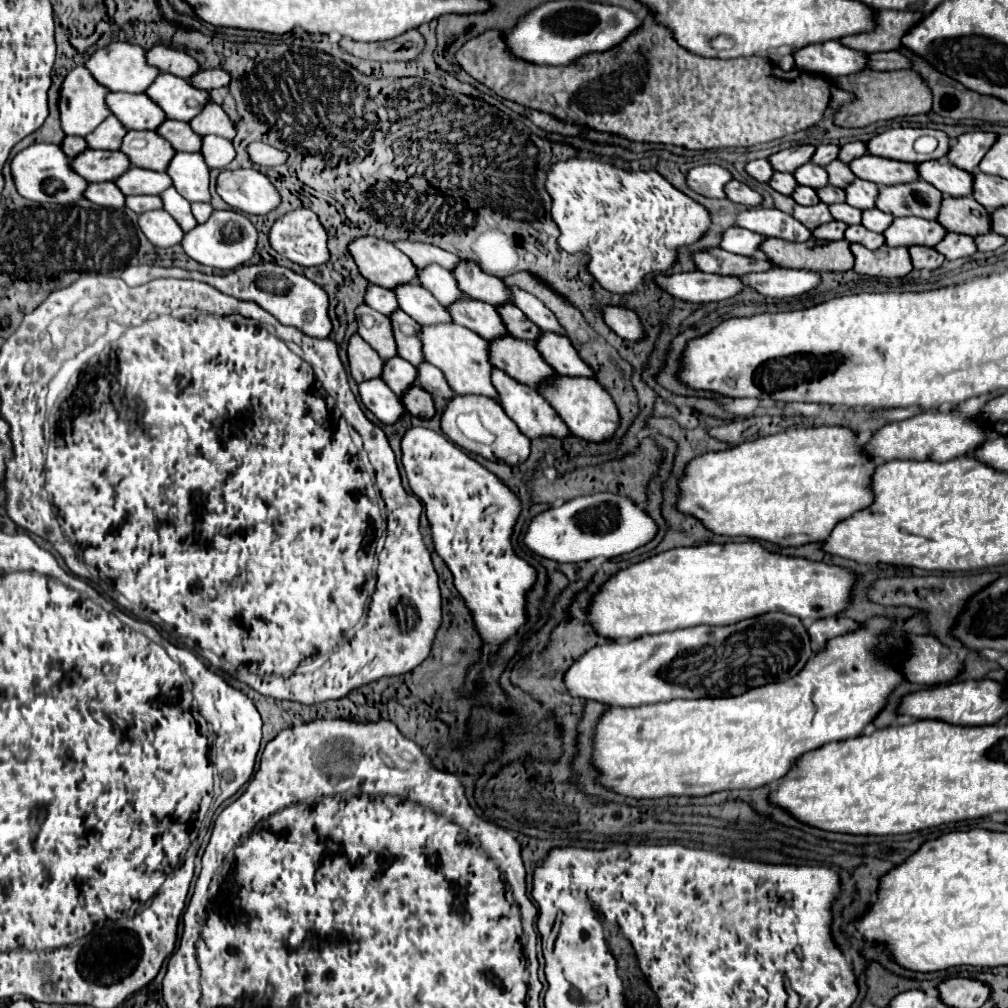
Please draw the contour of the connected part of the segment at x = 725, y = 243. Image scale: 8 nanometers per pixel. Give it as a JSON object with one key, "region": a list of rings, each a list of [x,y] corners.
{"region":[[[734,226],[734,228],[728,228],[724,232],[720,248],[728,250],[728,252],[734,252],[734,254],[742,254],[742,256],[758,256],[760,244],[764,240],[766,240],[766,236],[760,236],[756,232]]]}

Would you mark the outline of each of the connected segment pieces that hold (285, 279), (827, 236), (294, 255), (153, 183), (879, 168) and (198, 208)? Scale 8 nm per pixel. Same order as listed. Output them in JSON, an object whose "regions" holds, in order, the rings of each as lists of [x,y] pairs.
{"regions":[[[[264,262],[264,264],[250,264],[250,266],[240,266],[224,276],[218,274],[202,274],[202,272],[188,272],[182,268],[160,268],[160,266],[132,266],[126,268],[122,278],[126,280],[128,286],[140,286],[144,282],[150,282],[154,278],[192,278],[200,280],[206,284],[212,284],[220,292],[240,298],[240,300],[252,300],[258,306],[262,306],[266,312],[276,316],[280,324],[284,326],[294,326],[306,336],[312,338],[330,338],[332,334],[332,320],[328,316],[328,294],[324,288],[320,288],[316,282],[308,280],[306,276],[296,274],[290,268]]],[[[832,220],[832,222],[822,224],[820,228],[816,228],[812,234],[814,234],[814,238],[818,238],[818,240],[840,240],[840,238],[844,238],[846,228],[848,228],[848,226],[846,226],[844,222]]],[[[294,210],[276,220],[270,230],[272,248],[300,264],[300,266],[322,266],[330,260],[328,234],[312,210]]],[[[130,166],[118,180],[116,186],[128,194],[162,194],[172,186],[172,180],[166,172],[152,172],[144,168]]],[[[868,154],[852,160],[850,168],[858,178],[870,180],[878,186],[902,184],[902,182],[908,182],[908,180],[920,178],[920,176],[916,176],[918,164],[904,164],[904,162],[884,160],[880,156],[868,156]]],[[[196,202],[196,204],[192,204],[192,214],[194,214],[194,218],[198,220],[198,224],[202,224],[202,222],[206,222],[208,218],[210,218],[210,214],[212,214],[212,206],[210,204],[200,204],[200,202]]]]}

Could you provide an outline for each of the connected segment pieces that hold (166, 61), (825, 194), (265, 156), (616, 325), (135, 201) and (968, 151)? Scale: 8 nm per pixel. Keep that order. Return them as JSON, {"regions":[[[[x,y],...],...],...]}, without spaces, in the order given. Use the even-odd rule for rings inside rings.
{"regions":[[[[158,44],[152,50],[148,50],[146,60],[148,60],[148,64],[160,68],[160,72],[170,72],[170,74],[186,78],[186,80],[200,72],[200,64],[190,54],[186,54],[182,50],[174,50],[164,44]]],[[[830,184],[824,186],[824,188],[820,188],[820,190],[818,190],[818,196],[820,196],[820,200],[826,202],[826,204],[844,202],[844,190],[842,190],[842,188],[832,188]]],[[[252,142],[248,146],[248,154],[252,158],[252,162],[268,168],[268,166],[280,166],[288,160],[288,152],[286,150],[280,150],[280,148],[274,148],[274,146],[268,146],[264,142]]],[[[604,308],[604,320],[606,324],[624,340],[628,342],[642,342],[644,336],[644,324],[636,316],[636,312],[628,308]]],[[[128,196],[126,206],[136,214],[142,214],[144,210],[156,210],[156,208],[162,208],[164,204],[160,196]]],[[[980,130],[962,134],[958,138],[958,142],[952,144],[952,150],[948,152],[948,158],[954,166],[958,166],[962,170],[968,170],[968,172],[976,172],[980,160],[992,148],[996,138],[998,138],[998,134],[980,132]]]]}

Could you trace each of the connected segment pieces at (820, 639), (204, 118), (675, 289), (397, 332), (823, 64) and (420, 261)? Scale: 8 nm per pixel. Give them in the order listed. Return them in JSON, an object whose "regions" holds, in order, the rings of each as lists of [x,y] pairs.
{"regions":[[[[824,618],[824,620],[818,620],[814,622],[810,628],[808,628],[808,634],[810,634],[810,640],[814,644],[818,644],[818,648],[824,648],[824,642],[834,638],[834,636],[842,636],[850,630],[854,630],[858,624],[850,618]]],[[[214,102],[206,104],[206,108],[190,122],[190,126],[200,136],[216,134],[216,136],[222,136],[222,138],[228,138],[228,140],[234,140],[234,136],[236,136],[234,122],[224,112],[224,108],[214,104]]],[[[706,272],[658,276],[656,282],[674,298],[696,302],[696,304],[734,298],[736,294],[748,288],[738,276],[720,276],[720,274],[706,274]]],[[[398,310],[390,316],[392,328],[394,328],[394,338],[398,344],[398,356],[416,364],[424,362],[424,352],[420,350],[420,324],[412,320],[406,312]]],[[[830,40],[824,44],[810,44],[798,50],[794,54],[794,60],[798,68],[814,74],[824,74],[834,80],[838,76],[866,70],[870,54],[854,48],[844,48],[844,44]]],[[[396,242],[396,246],[408,254],[408,258],[414,262],[414,266],[426,268],[428,264],[440,264],[442,268],[448,268],[448,272],[454,270],[454,264],[460,260],[456,254],[446,252],[432,244],[420,244],[420,242]]]]}

